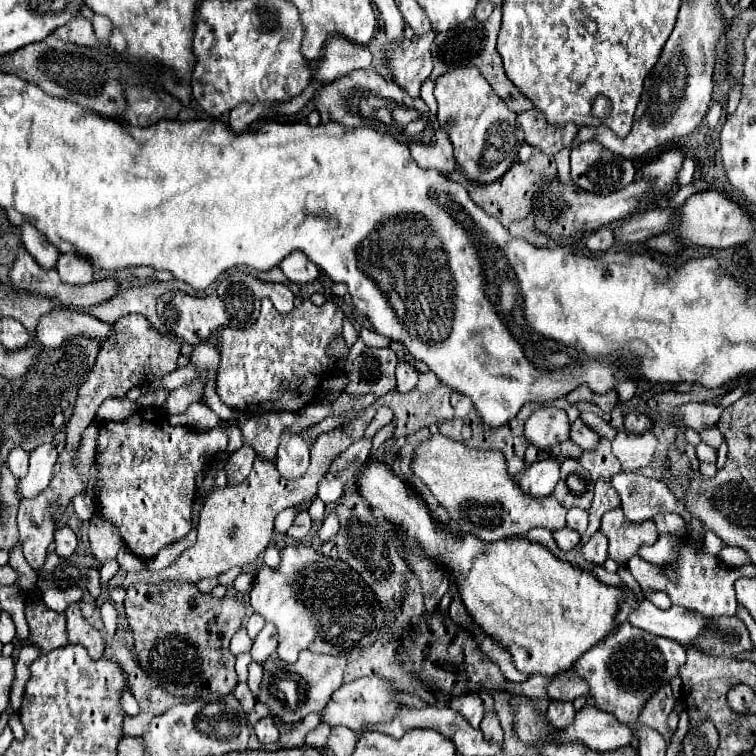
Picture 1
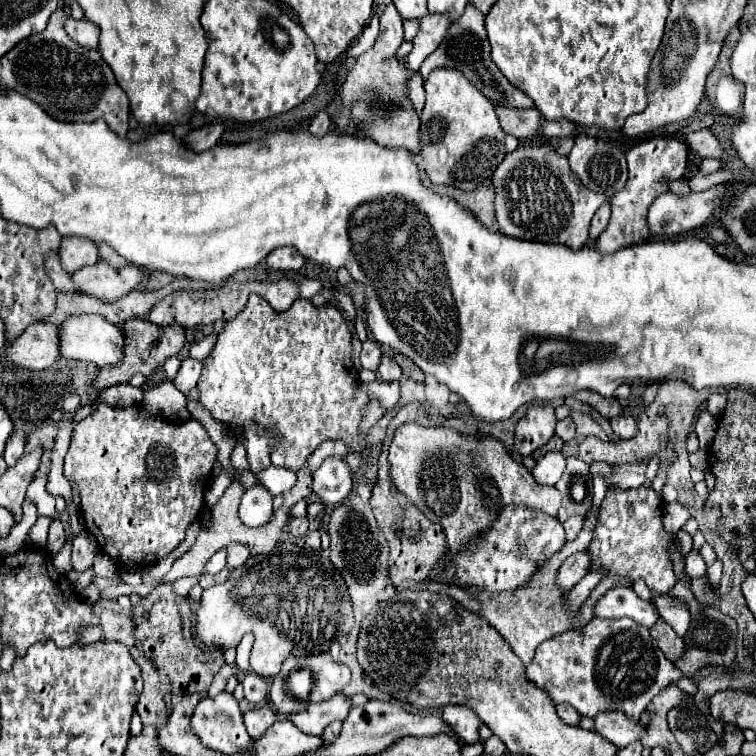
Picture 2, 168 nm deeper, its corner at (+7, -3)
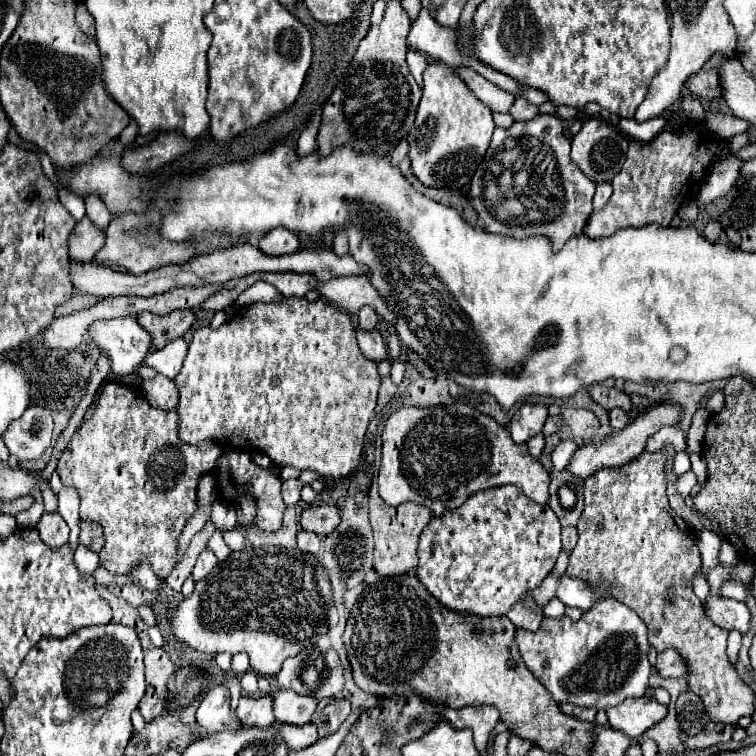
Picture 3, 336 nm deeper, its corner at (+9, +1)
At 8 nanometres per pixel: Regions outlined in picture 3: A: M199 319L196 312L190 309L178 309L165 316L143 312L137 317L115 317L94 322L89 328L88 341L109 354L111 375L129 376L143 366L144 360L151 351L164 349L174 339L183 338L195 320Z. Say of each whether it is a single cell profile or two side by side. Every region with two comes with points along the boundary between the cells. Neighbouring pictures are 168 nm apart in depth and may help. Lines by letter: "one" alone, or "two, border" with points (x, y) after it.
A: two, border (137, 317), (137, 322), (150, 335), (151, 347), (153, 349)

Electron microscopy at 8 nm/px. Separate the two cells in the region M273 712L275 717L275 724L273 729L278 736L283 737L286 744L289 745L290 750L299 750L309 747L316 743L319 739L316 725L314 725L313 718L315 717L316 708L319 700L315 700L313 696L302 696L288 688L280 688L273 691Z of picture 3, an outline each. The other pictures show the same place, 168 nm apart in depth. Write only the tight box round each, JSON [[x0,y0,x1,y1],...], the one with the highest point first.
[[272,688,319,726],[273,722,319,750]]

